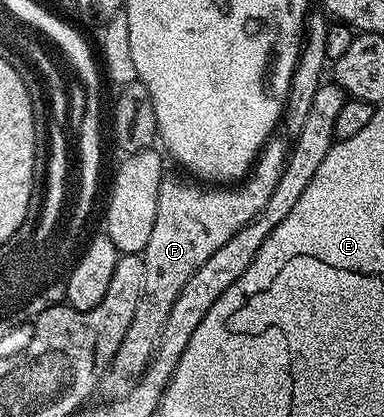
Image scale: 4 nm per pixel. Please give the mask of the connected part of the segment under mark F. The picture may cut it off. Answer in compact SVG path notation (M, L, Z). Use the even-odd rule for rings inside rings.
M287 138L284 139L269 139L261 149L255 167L245 179L235 185L201 185L183 174L165 174L158 189L158 213L154 217L154 230L151 231L150 241L146 241L142 252L146 265L146 285L142 285L142 297L138 301L138 309L134 309L130 329L126 329L126 337L122 337L118 353L114 353L114 361L100 380L99 390L105 391L109 400L118 399L129 391L148 368L148 362L152 360L160 344L162 329L166 329L166 317L170 317L170 309L174 309L174 301L178 301L178 293L182 293L182 285L186 285L186 281L190 281L190 277L194 277L194 273L202 265L206 265L206 260L221 245L226 245L230 237L234 237L234 233L238 233L247 223L257 219L262 209L266 209L266 201L274 197L274 185L278 185L278 177L282 177L288 160L290 143Z

